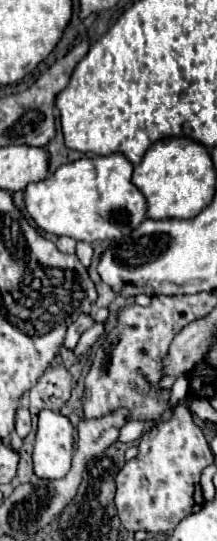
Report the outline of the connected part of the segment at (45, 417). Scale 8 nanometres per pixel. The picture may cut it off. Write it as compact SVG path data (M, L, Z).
M42 410L34 440L34 472L40 478L64 478L70 470L74 440L72 424L64 414Z

